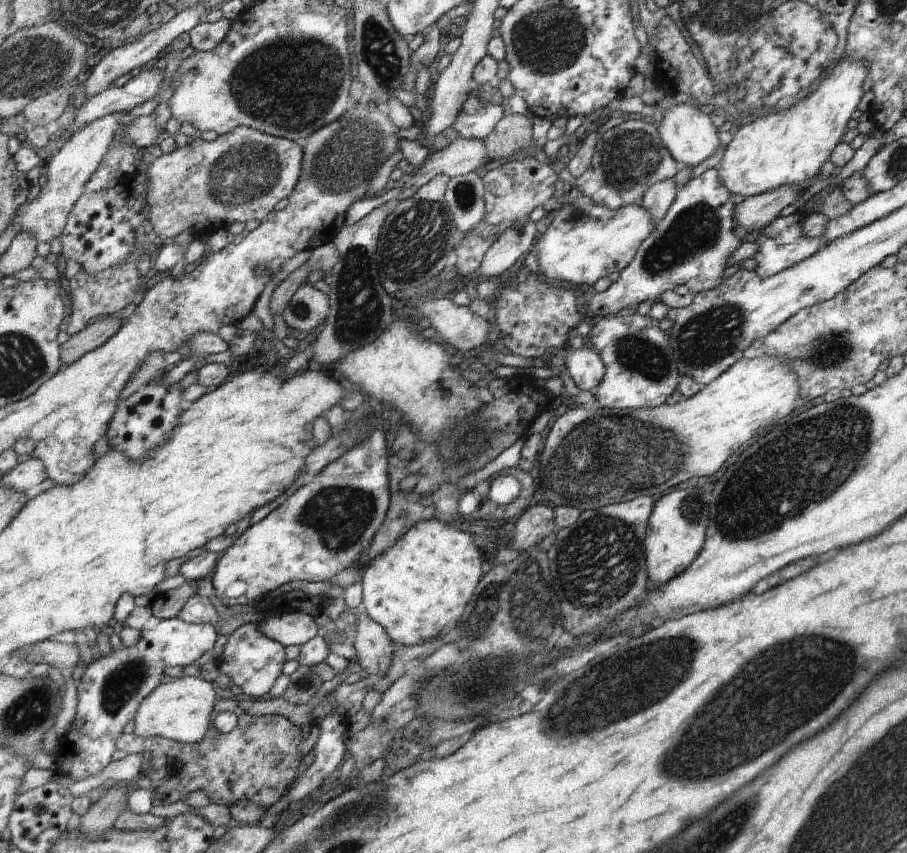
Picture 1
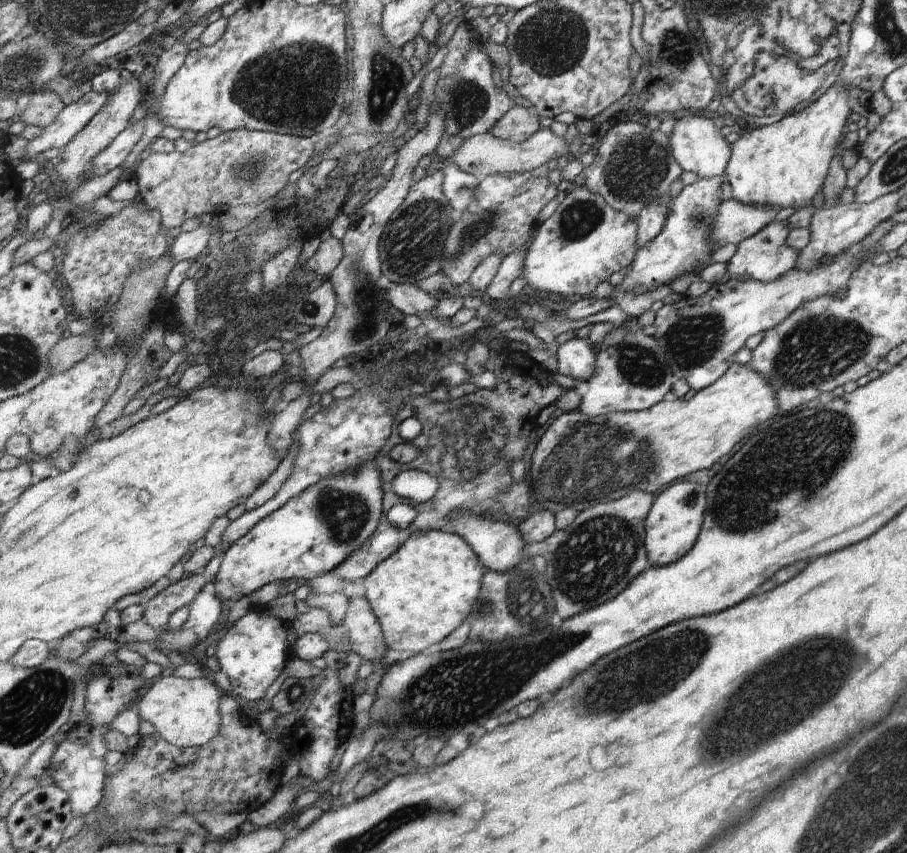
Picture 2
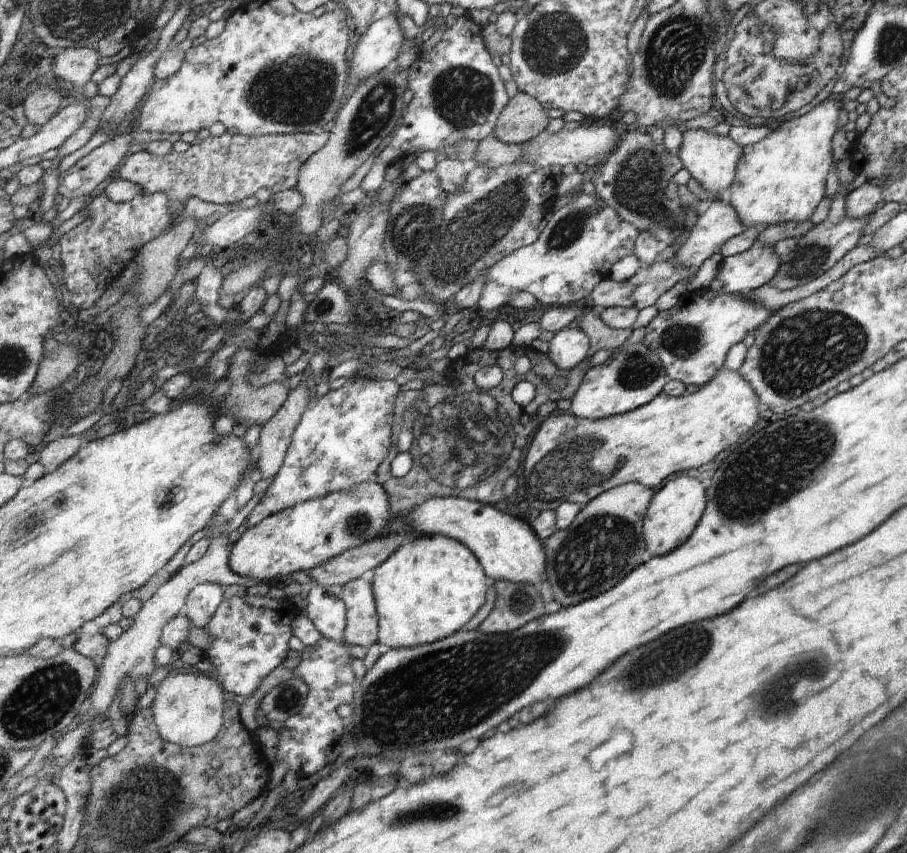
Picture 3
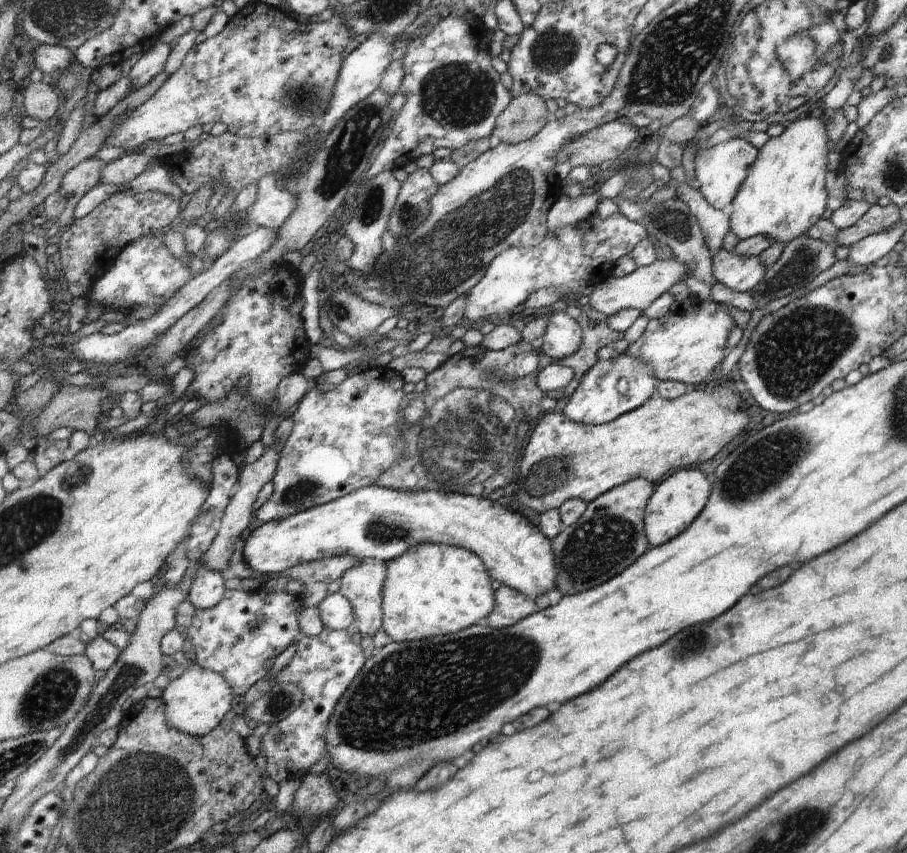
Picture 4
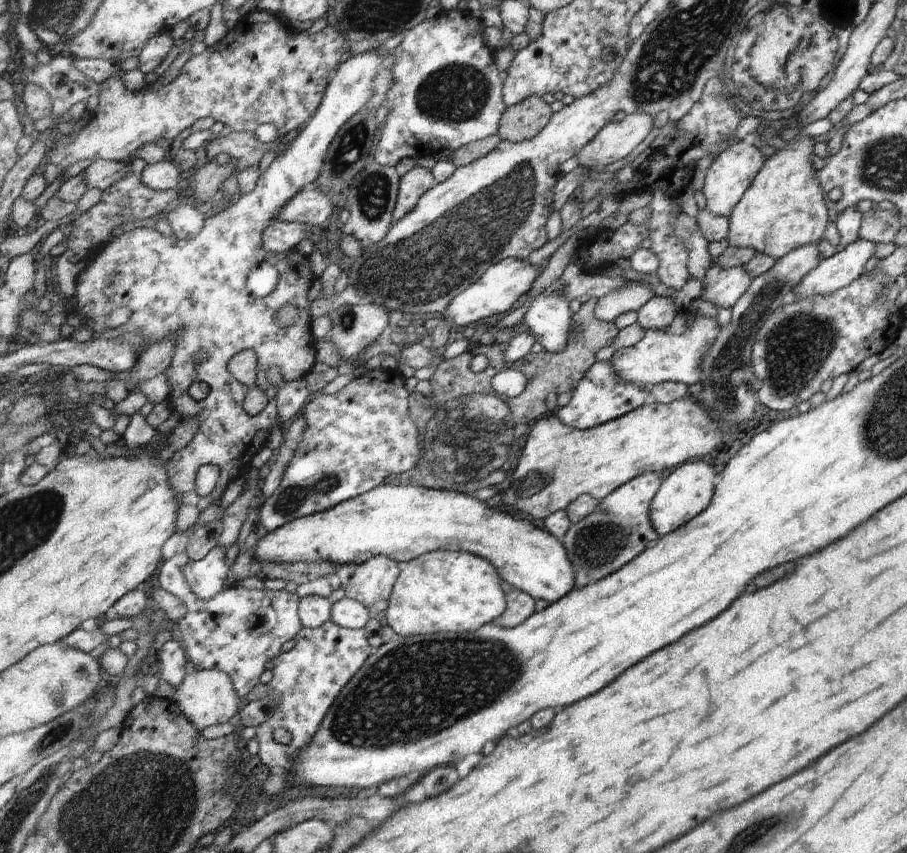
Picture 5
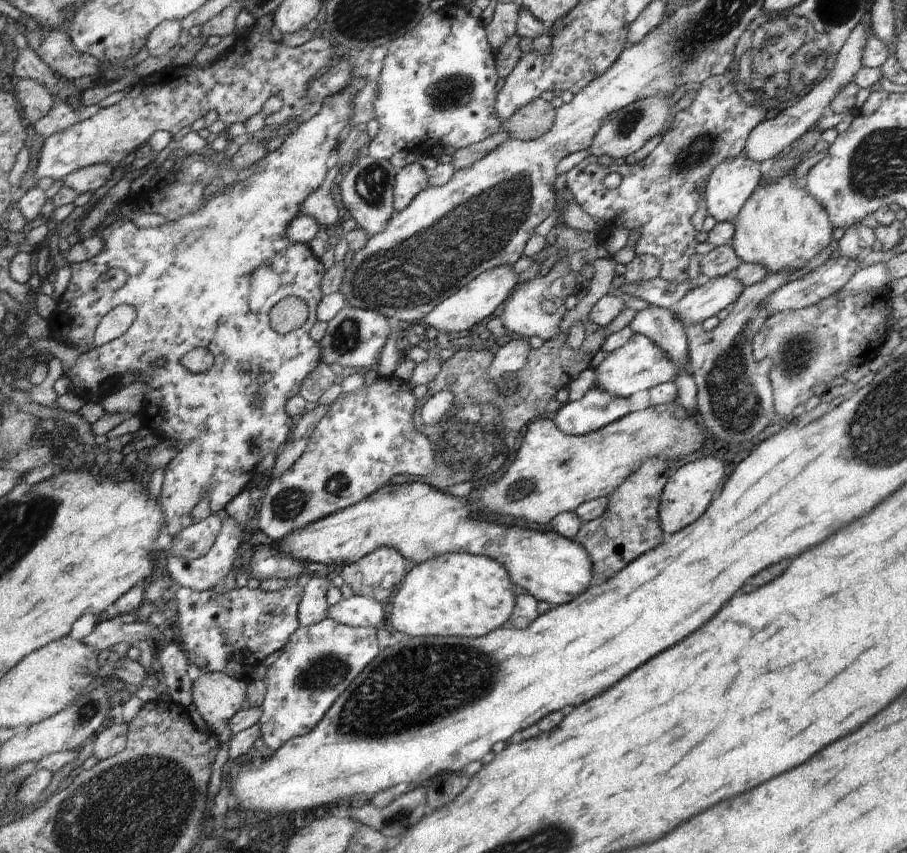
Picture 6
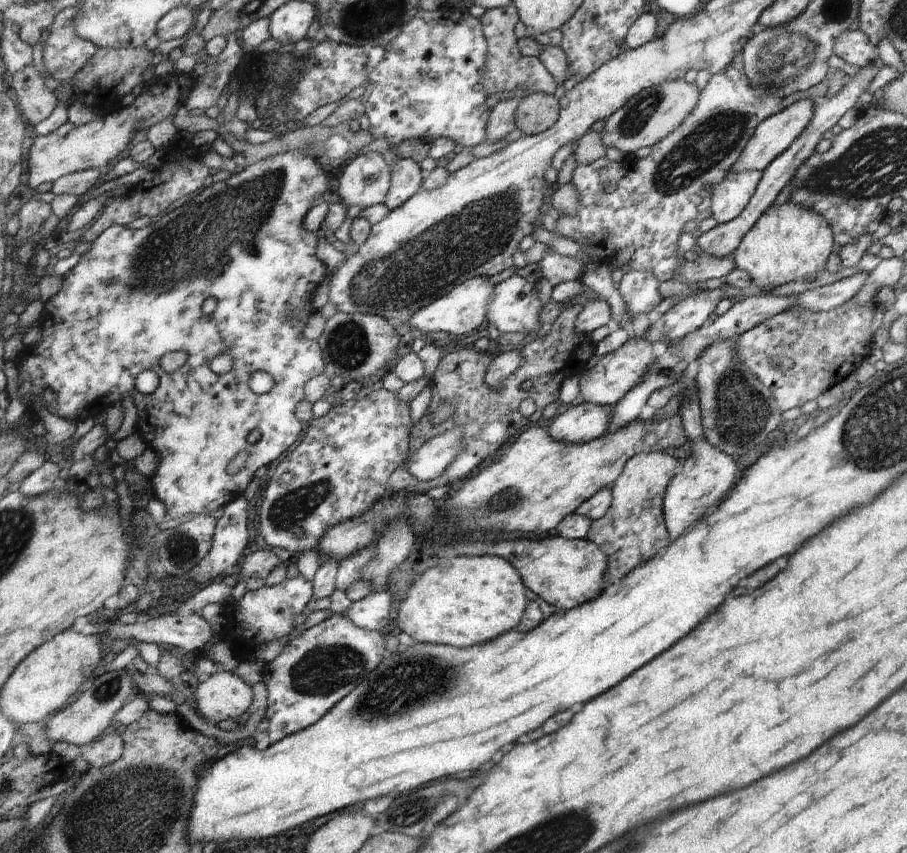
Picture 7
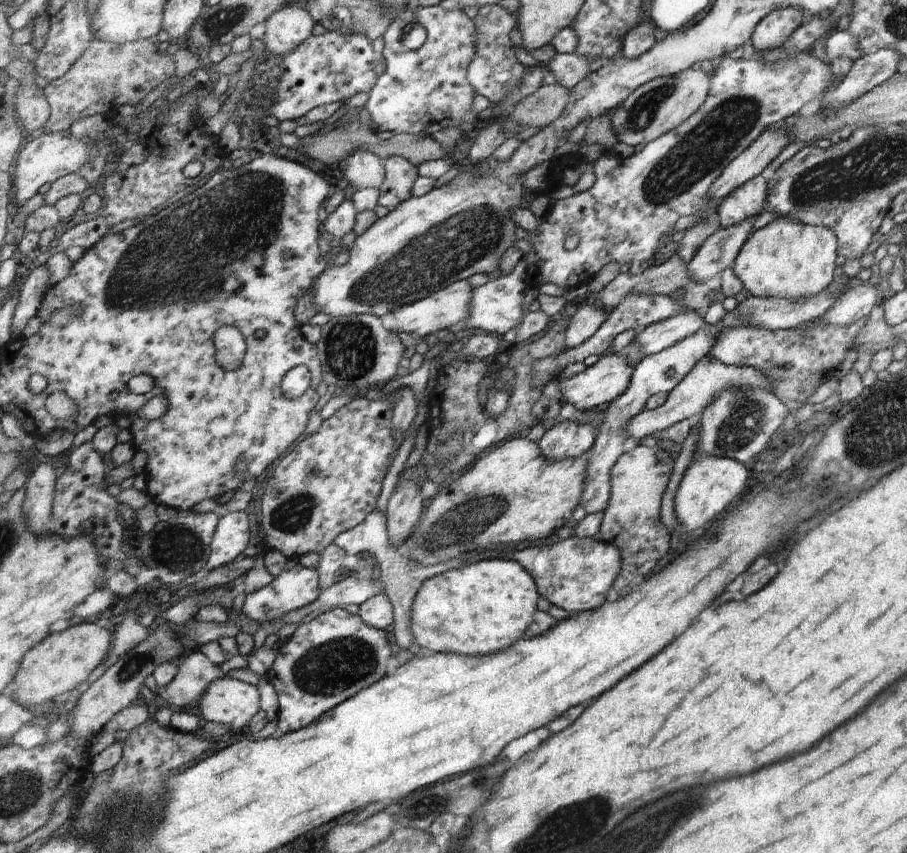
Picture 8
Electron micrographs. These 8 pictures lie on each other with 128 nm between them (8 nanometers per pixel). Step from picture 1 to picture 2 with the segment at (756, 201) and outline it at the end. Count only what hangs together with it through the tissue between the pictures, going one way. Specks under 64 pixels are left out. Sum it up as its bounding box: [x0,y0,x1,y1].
[709,199,778,250]

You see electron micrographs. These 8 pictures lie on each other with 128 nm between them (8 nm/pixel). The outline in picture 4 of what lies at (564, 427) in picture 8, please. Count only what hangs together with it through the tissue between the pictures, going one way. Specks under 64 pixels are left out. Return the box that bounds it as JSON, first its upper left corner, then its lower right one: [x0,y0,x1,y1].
[563,353,658,425]

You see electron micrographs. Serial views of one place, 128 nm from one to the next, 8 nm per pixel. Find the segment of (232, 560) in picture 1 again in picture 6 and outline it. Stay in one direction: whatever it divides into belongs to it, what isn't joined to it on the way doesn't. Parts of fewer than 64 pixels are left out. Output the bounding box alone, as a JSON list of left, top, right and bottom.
[278,483,594,606]

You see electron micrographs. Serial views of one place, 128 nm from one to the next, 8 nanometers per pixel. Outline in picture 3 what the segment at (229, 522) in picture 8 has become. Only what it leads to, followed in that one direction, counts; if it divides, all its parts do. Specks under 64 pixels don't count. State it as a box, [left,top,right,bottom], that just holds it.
[184,583,225,630]

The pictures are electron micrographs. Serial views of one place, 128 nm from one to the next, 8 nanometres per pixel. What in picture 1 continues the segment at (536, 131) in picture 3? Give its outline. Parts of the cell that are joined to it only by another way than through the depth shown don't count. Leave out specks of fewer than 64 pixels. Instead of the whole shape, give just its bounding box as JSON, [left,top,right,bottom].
[485,114,533,161]

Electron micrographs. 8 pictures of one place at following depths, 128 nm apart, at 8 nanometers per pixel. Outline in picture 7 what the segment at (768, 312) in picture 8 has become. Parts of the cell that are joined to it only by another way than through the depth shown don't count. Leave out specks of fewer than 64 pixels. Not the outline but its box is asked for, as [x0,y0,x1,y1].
[791,271,869,311]

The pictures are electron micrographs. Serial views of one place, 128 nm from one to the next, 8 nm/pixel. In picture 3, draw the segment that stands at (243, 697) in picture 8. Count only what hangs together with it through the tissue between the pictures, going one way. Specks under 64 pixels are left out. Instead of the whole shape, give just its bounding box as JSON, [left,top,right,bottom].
[152,670,228,747]

